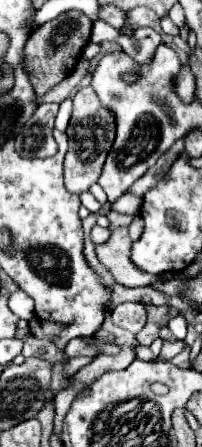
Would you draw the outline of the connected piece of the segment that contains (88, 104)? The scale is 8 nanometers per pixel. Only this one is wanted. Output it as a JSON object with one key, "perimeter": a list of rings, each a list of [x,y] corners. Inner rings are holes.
{"perimeter":[[[90,86],[78,90],[78,94],[74,96],[72,118],[70,118],[70,124],[68,124],[68,130],[66,130],[70,148],[68,148],[66,158],[64,158],[64,184],[66,184],[68,192],[82,194],[92,184],[98,182],[102,166],[104,166],[104,160],[106,160],[108,150],[112,146],[112,140],[116,136],[114,130],[116,130],[116,124],[112,120],[112,112],[108,112],[98,102],[98,96],[94,94],[94,90]]]}

